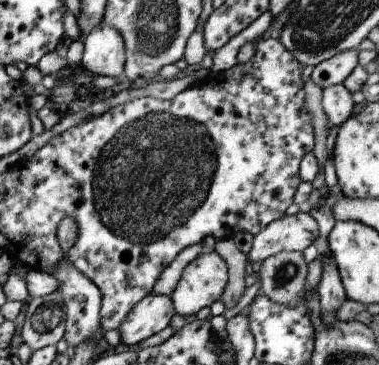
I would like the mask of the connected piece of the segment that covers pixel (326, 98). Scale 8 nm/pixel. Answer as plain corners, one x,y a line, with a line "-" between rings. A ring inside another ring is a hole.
334,84
321,90
321,105
328,128
340,125
350,116
353,101
351,93
342,85

